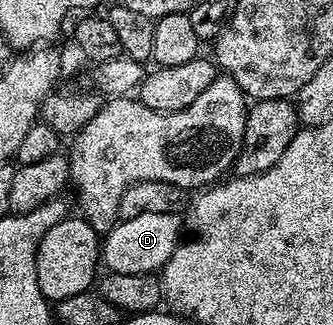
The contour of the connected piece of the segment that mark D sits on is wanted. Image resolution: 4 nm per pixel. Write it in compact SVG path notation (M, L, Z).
M139 214L136 218L118 220L101 241L100 260L115 276L154 274L172 258L183 236L184 220L178 214Z

